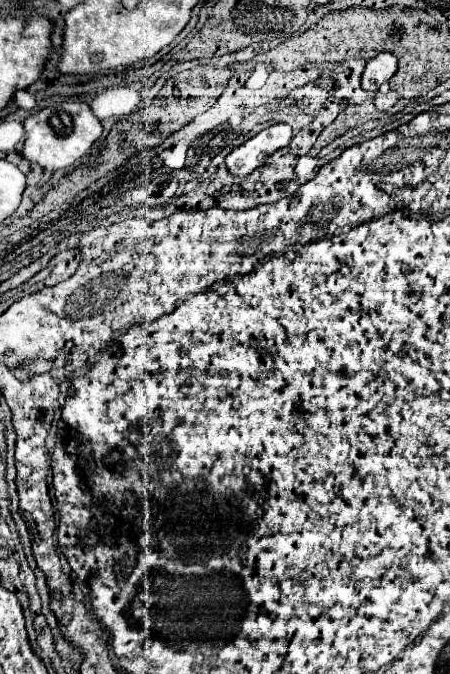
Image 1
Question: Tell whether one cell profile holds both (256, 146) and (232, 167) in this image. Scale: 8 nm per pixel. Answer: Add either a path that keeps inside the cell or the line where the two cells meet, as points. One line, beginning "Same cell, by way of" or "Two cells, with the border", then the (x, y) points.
Same cell, by way of (240, 154)

